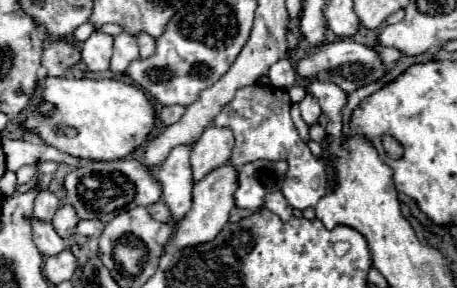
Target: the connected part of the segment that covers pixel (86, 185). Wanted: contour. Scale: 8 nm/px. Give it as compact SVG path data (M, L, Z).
M134 158L110 162L82 160L80 166L66 174L64 190L78 218L98 218L104 224L108 224L120 212L132 210L136 206L150 206L160 200L160 184L156 184L156 176L152 176L142 162Z

